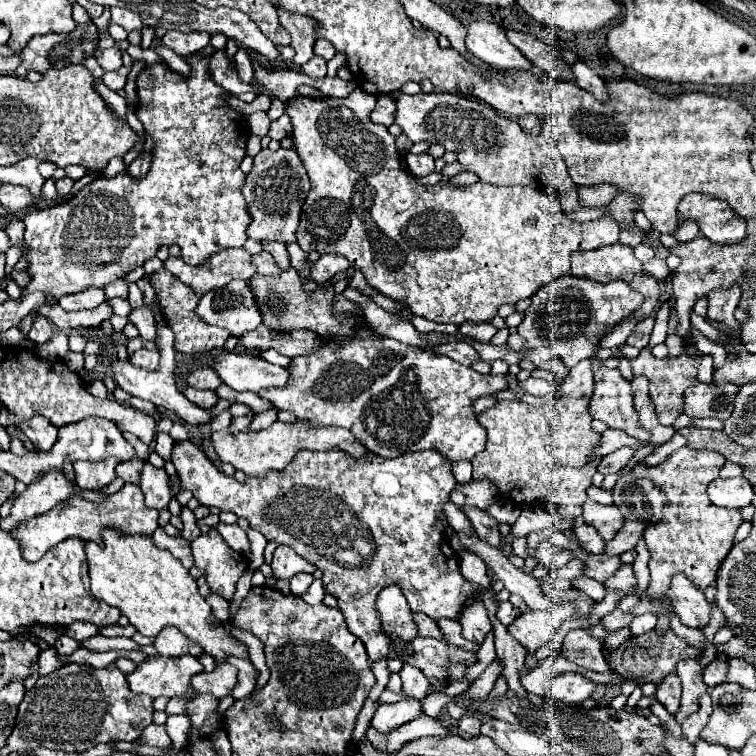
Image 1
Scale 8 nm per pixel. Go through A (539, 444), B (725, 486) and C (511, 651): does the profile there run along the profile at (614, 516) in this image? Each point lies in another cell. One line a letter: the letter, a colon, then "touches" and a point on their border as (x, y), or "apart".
A: touches (582, 506)
B: apart
C: apart

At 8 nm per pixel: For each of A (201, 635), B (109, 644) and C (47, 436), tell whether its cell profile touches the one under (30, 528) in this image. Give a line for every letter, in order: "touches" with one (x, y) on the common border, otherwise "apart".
A: touches (119, 532)
B: apart
C: apart

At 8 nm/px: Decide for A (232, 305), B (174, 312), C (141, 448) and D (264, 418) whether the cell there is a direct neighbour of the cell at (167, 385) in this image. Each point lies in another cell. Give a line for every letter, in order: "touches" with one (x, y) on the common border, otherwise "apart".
A: apart
B: touches (173, 336)
C: apart
D: apart

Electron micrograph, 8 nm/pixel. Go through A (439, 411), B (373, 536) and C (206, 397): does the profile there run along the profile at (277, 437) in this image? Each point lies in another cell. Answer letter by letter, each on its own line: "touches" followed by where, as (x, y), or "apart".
A: touches (337, 426)
B: touches (311, 450)
C: apart

